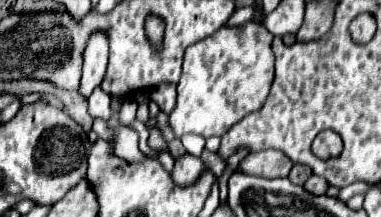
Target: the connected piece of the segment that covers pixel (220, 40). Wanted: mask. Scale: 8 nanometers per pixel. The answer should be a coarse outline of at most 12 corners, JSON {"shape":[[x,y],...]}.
{"shape":[[247,22],[189,46],[167,142],[261,110],[273,34]]}

